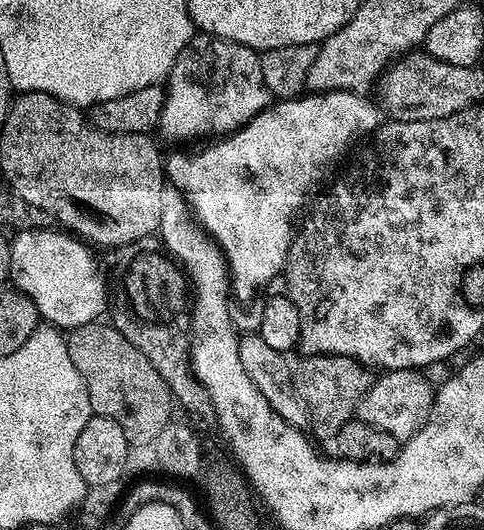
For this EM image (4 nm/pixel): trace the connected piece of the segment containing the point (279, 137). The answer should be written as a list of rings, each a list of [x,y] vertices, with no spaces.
[[[352,91],[305,93],[299,99],[273,102],[243,127],[237,127],[235,131],[209,142],[212,144],[202,148],[197,155],[176,151],[172,156],[167,156],[167,182],[171,186],[173,183],[184,194],[185,201],[196,214],[195,222],[223,252],[230,276],[230,291],[235,298],[236,295],[240,299],[254,298],[259,287],[266,286],[275,275],[277,278],[283,272],[294,238],[292,218],[300,210],[305,210],[308,195],[315,196],[321,190],[320,182],[347,153],[352,138],[367,131],[368,134],[375,132],[381,126],[381,108],[370,100]]]

